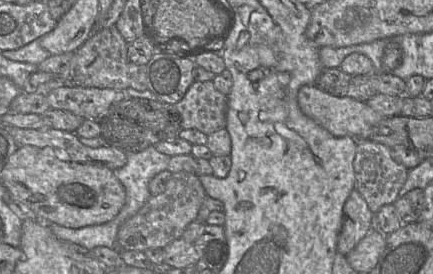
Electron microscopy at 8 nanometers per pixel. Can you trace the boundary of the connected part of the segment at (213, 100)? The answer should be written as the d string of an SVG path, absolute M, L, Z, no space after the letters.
M194 81L184 97L175 106L181 115L182 129L195 129L209 135L226 127L227 96L217 90L212 81Z

